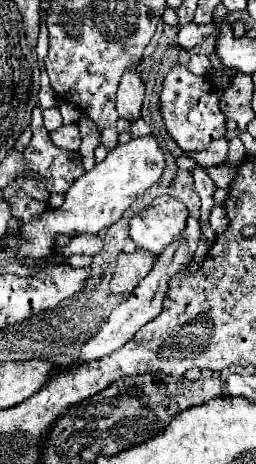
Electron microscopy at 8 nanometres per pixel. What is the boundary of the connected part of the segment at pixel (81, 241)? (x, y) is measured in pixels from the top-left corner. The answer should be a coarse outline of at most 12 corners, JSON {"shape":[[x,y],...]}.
{"shape":[[81,234],[53,252],[94,256],[103,249],[103,241],[93,234]]}

